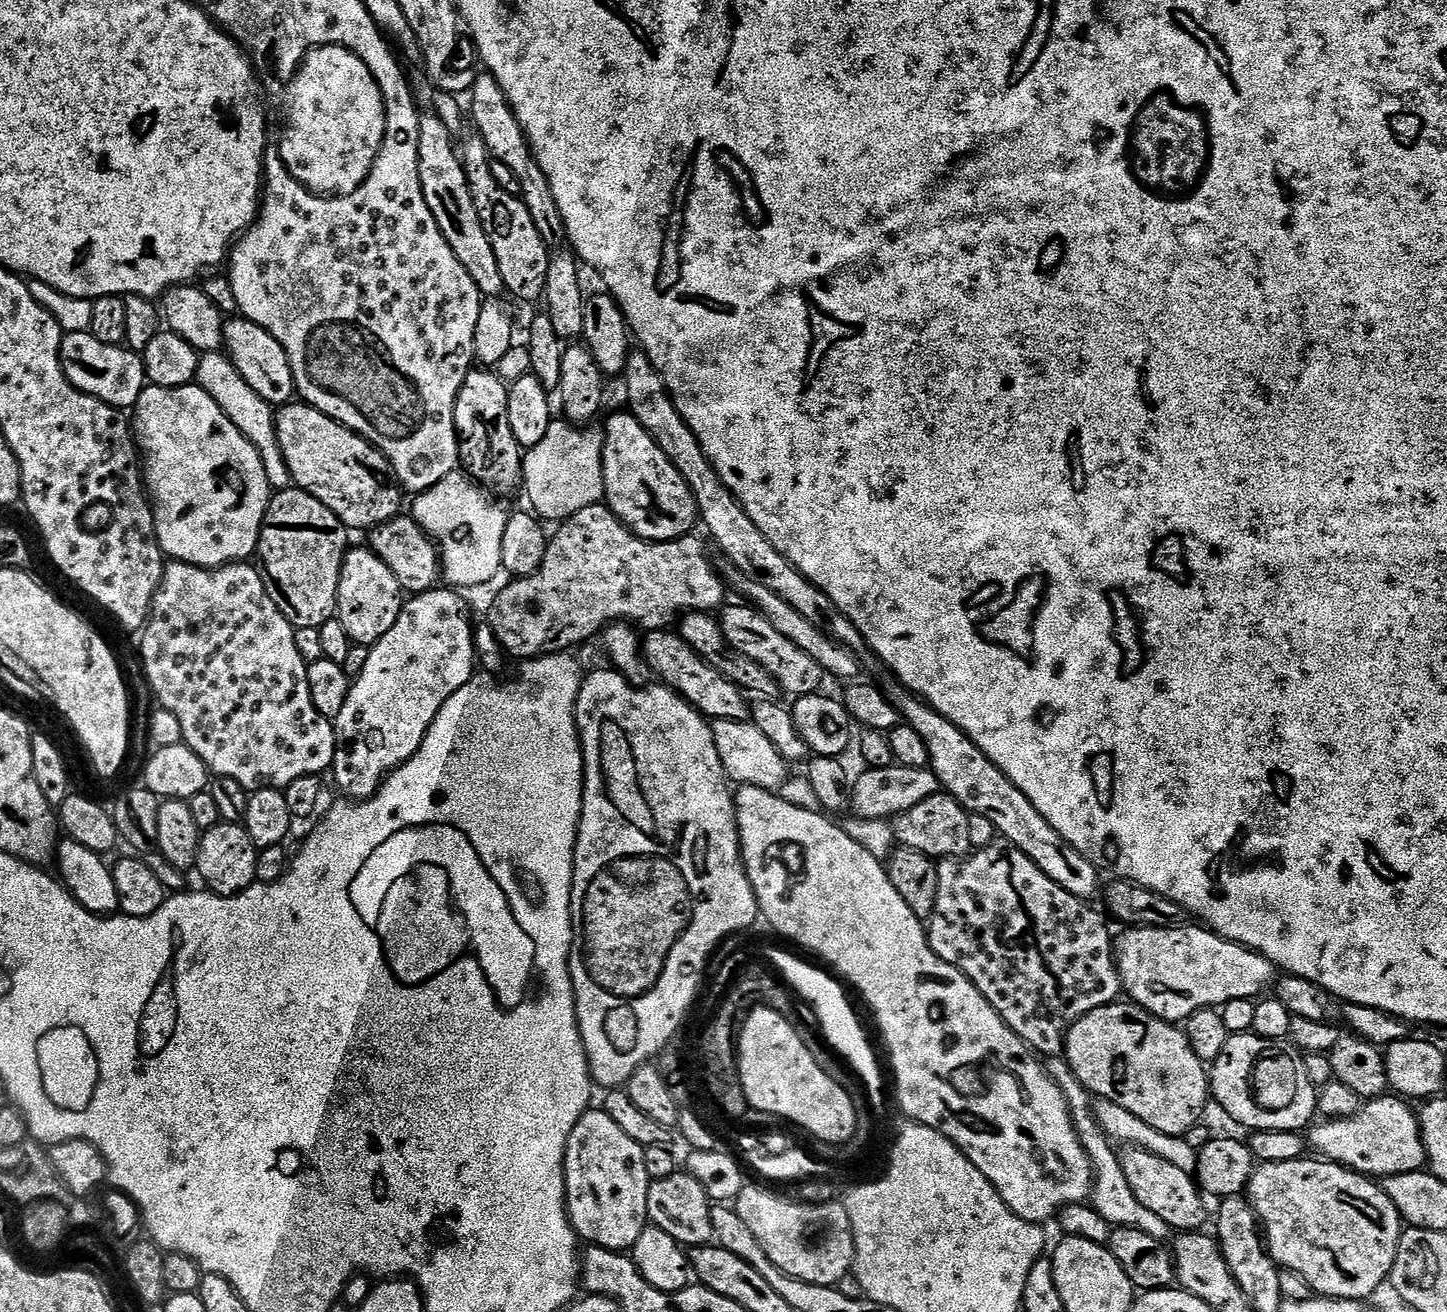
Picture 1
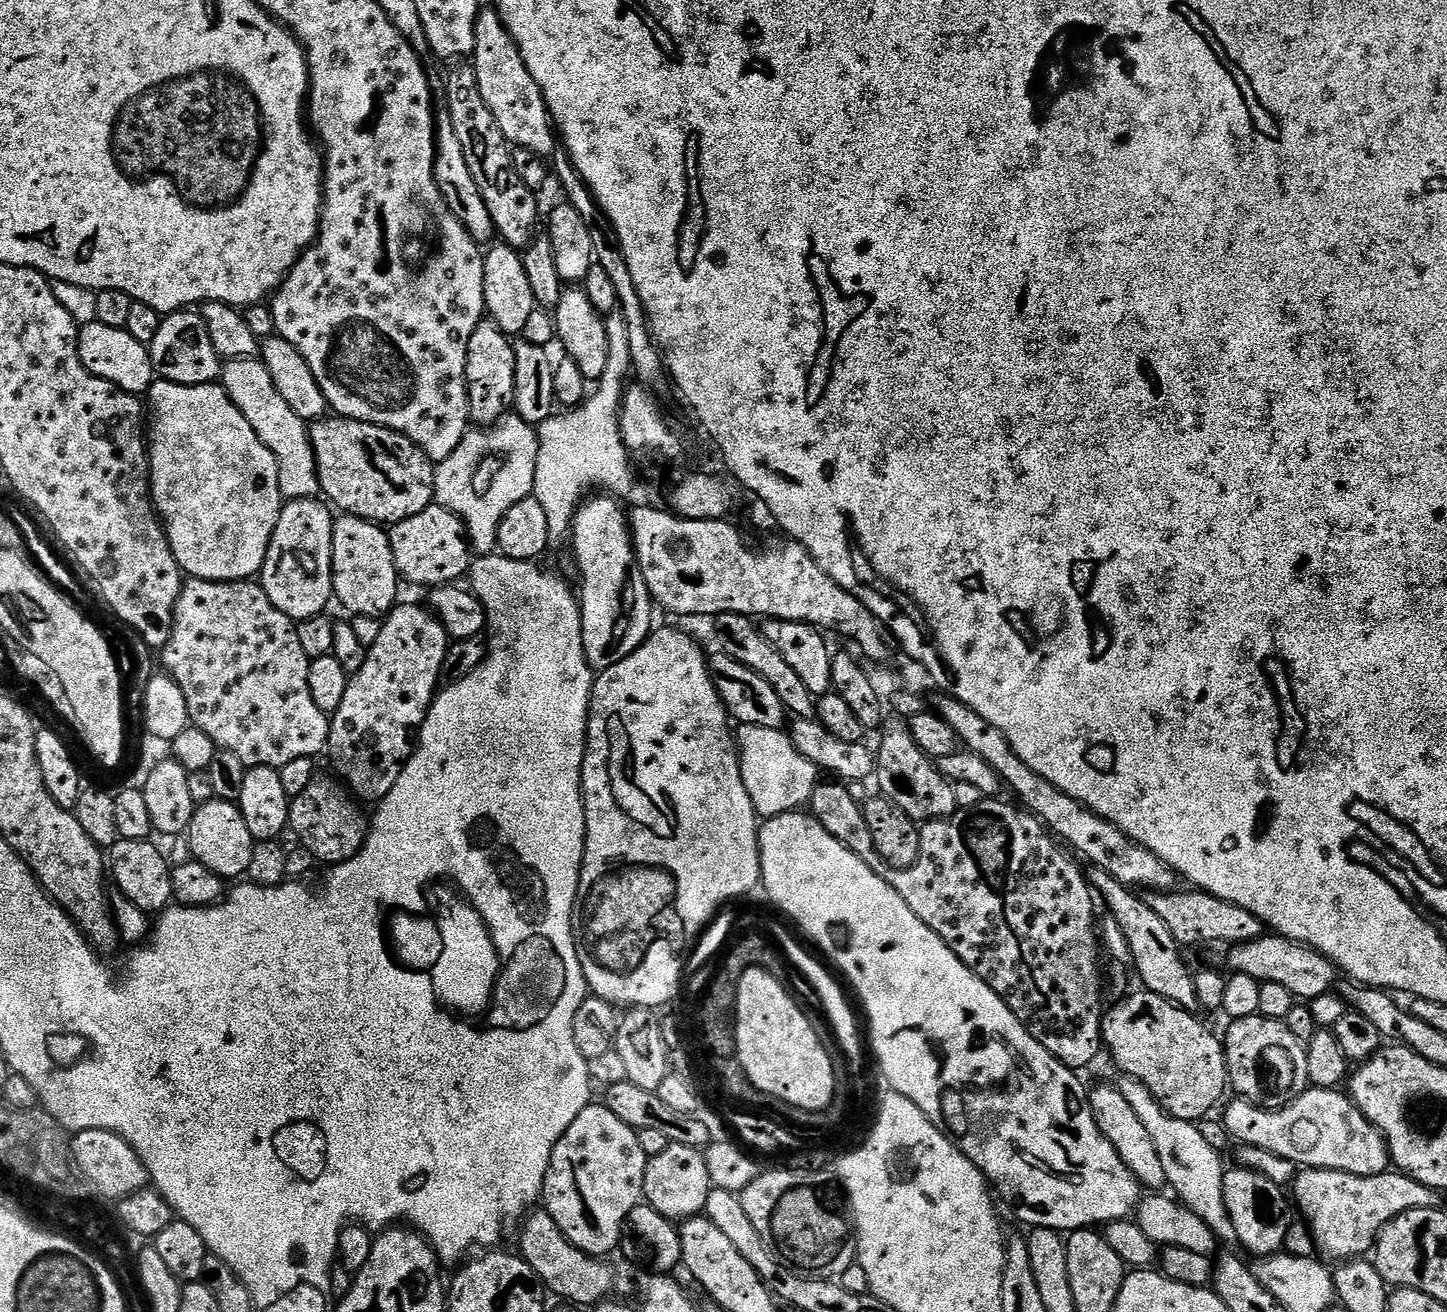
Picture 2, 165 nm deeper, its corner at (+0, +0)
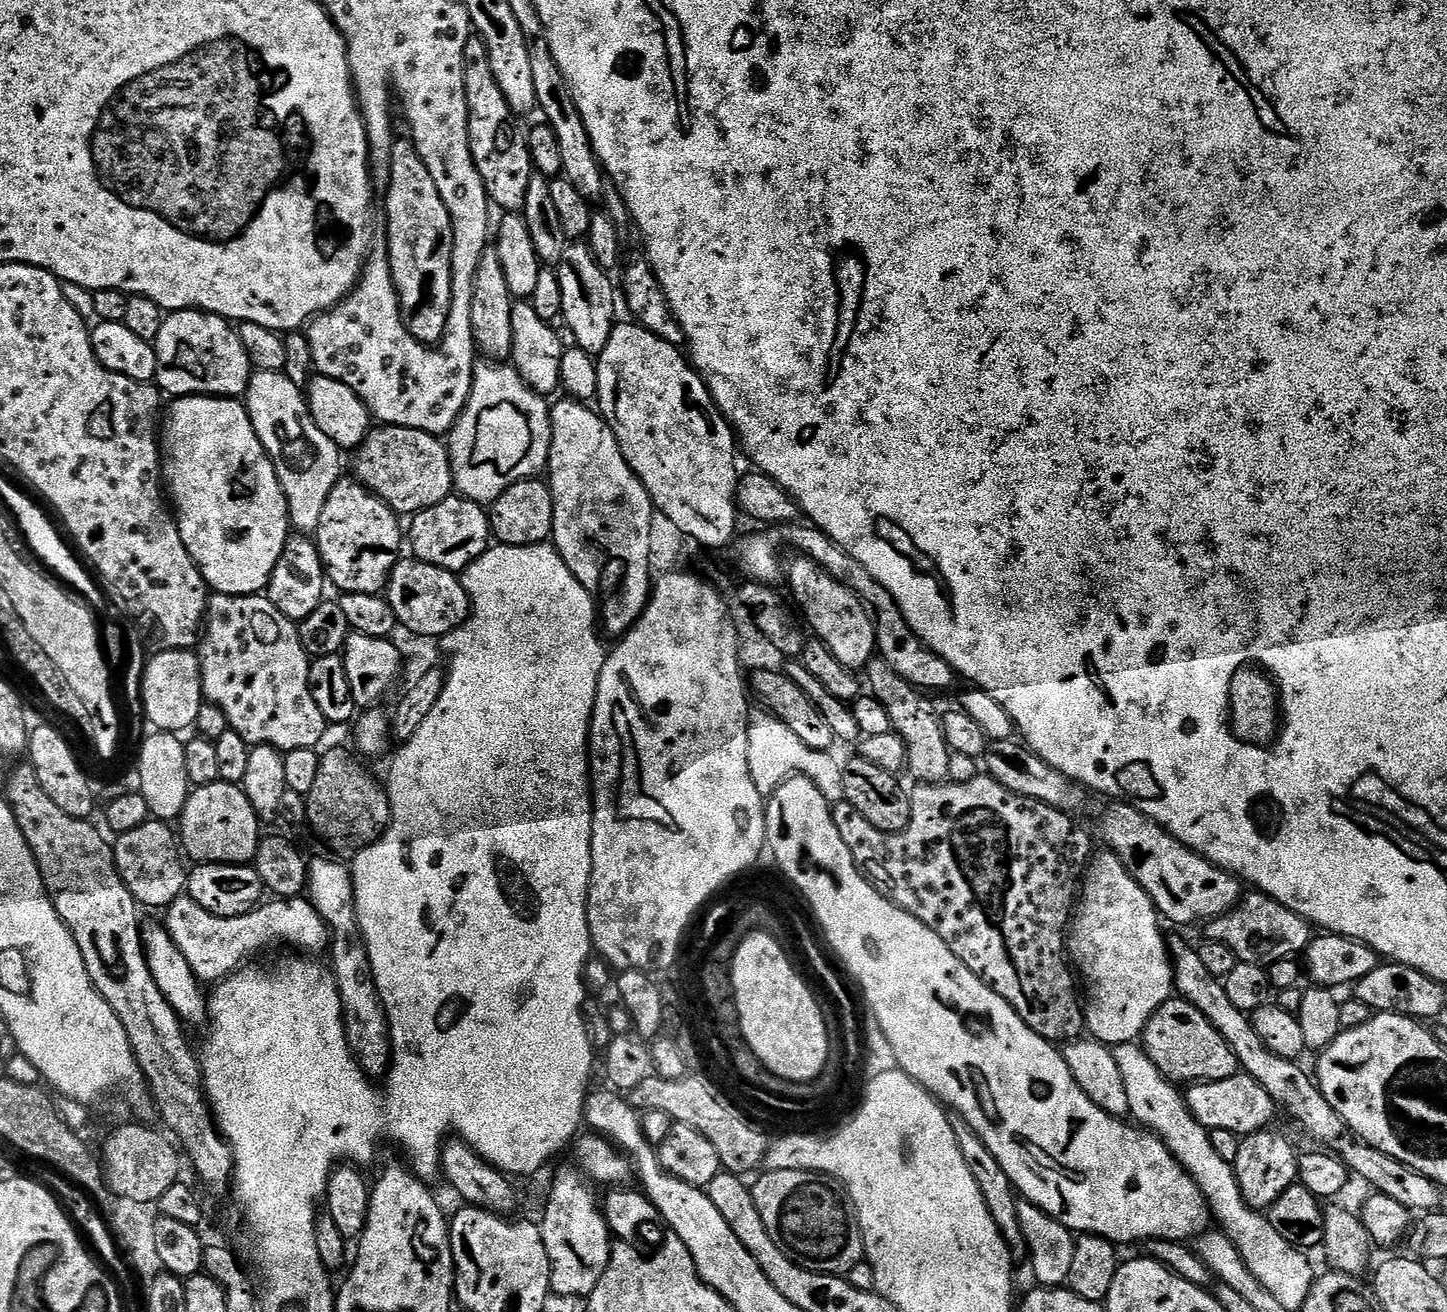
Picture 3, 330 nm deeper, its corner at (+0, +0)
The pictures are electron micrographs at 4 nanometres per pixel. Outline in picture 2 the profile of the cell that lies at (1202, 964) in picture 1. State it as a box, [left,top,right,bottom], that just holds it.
[1228,934,1338,1002]

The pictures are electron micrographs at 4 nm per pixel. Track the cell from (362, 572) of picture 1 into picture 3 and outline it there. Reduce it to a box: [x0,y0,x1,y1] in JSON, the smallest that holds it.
[314,478,402,596]

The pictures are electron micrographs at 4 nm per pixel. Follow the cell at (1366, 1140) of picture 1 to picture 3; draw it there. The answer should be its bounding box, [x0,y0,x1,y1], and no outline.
[1186,1074,1278,1137]

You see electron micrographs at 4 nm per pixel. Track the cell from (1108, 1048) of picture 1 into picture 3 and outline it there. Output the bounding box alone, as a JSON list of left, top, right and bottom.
[1142,998,1238,1086]

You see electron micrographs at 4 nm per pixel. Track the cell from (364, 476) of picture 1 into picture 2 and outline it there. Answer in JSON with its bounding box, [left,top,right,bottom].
[310,414,436,526]

